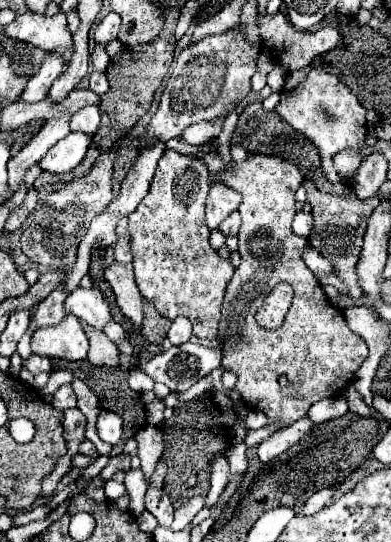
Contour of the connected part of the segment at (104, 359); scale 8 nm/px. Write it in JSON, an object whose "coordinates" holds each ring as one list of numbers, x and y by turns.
{"coordinates":[[83,323,83,329,85,329,85,333,89,337,89,345,91,345,87,359,93,365,107,365,107,367,119,365,119,349,117,349,117,345,101,329,93,329,87,323]]}

